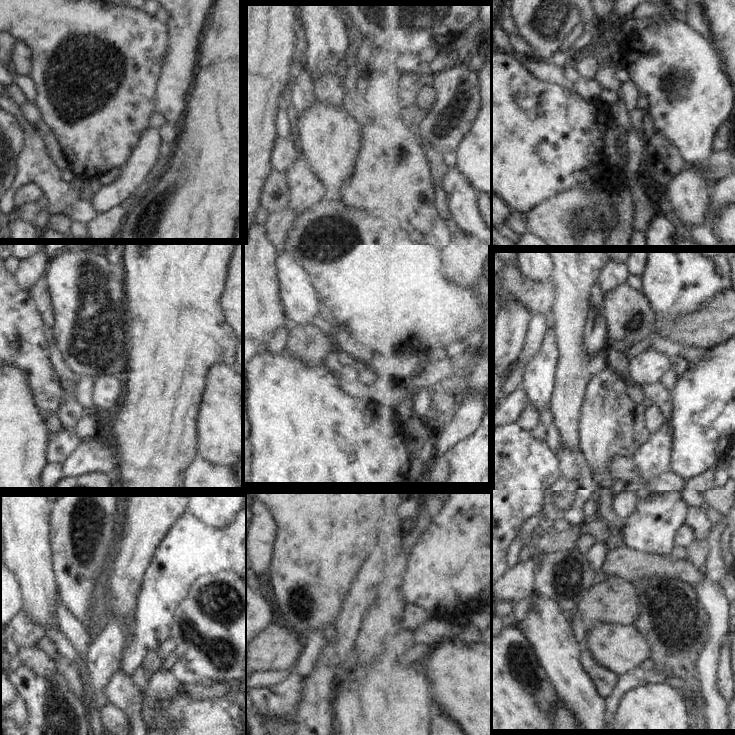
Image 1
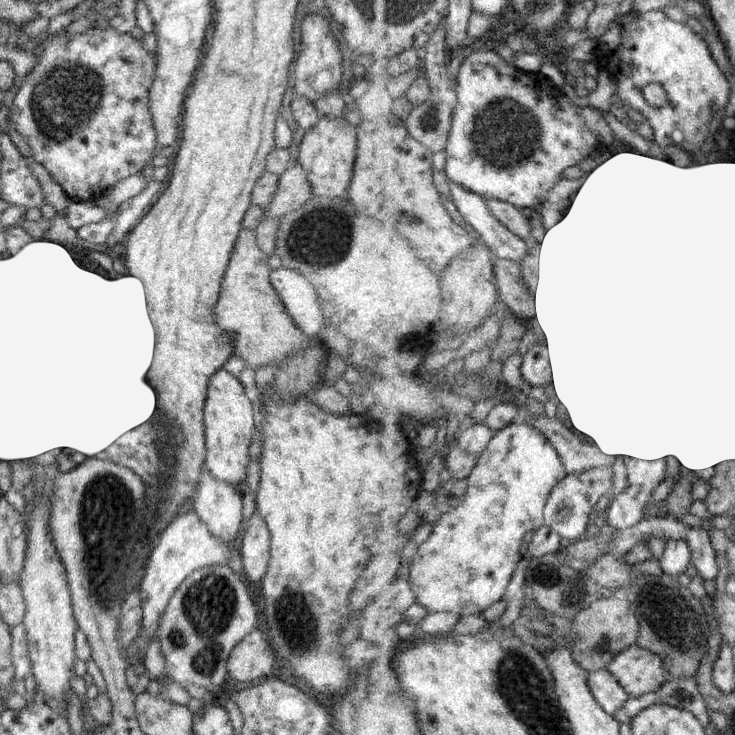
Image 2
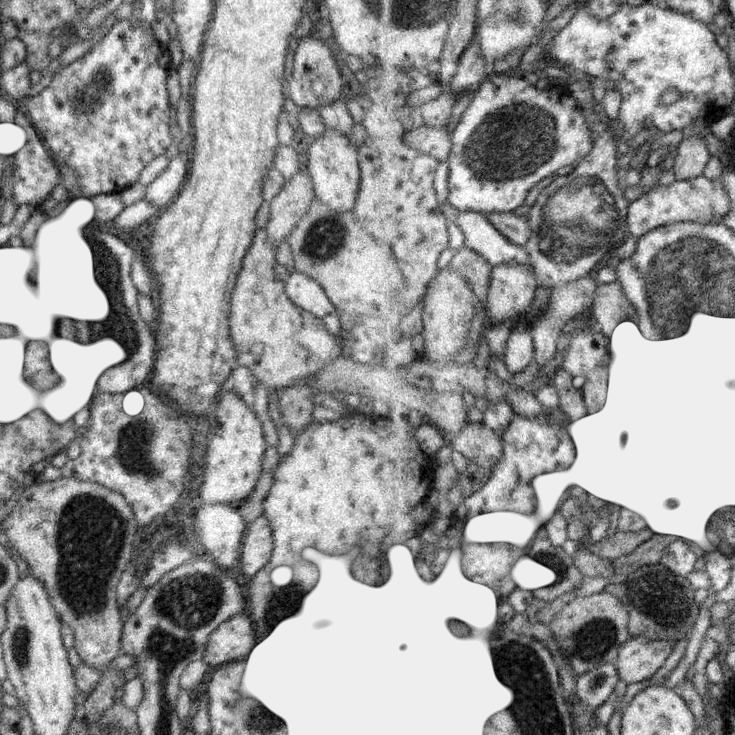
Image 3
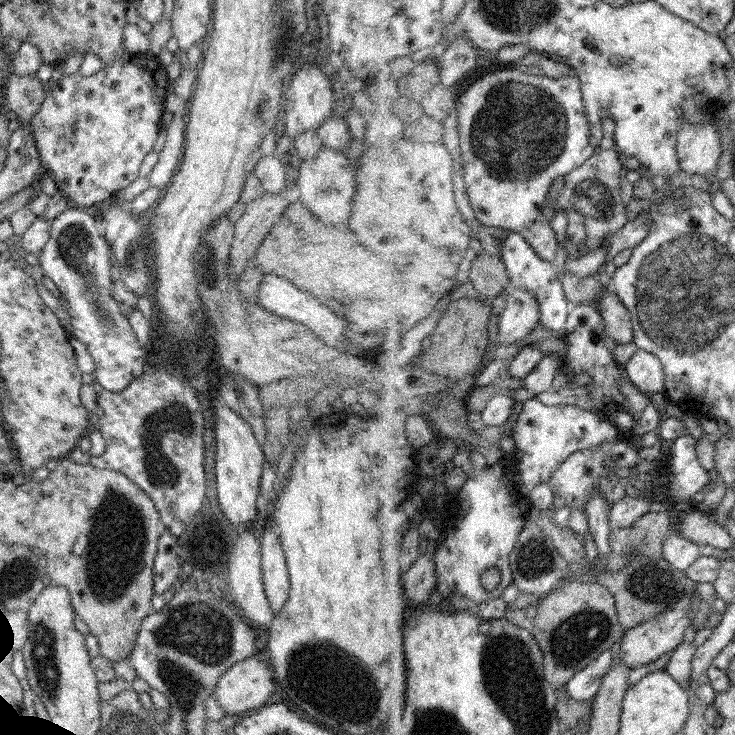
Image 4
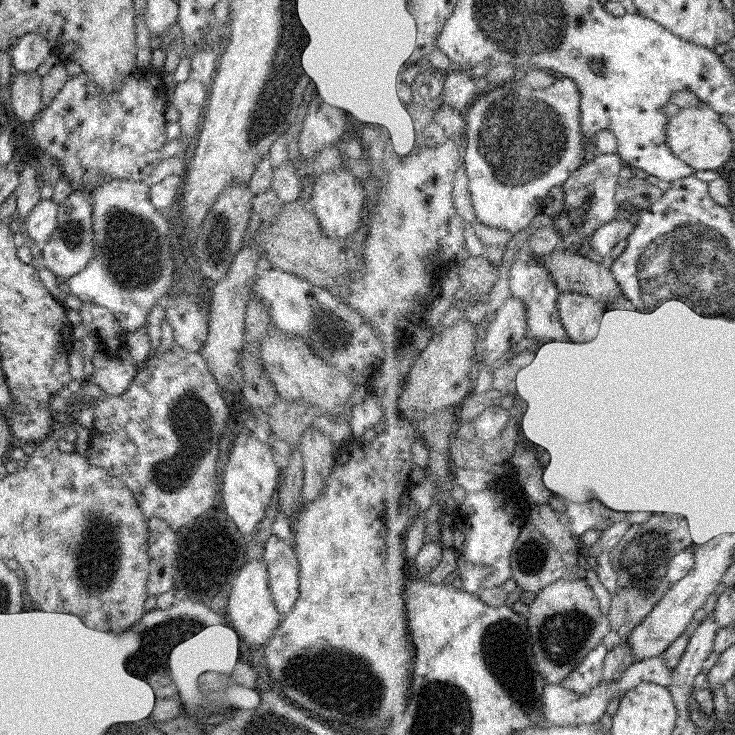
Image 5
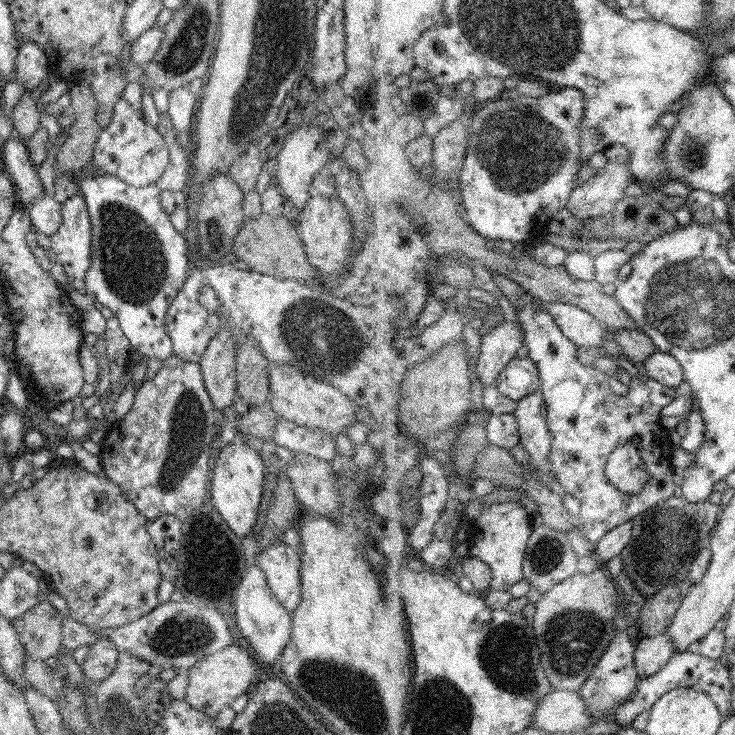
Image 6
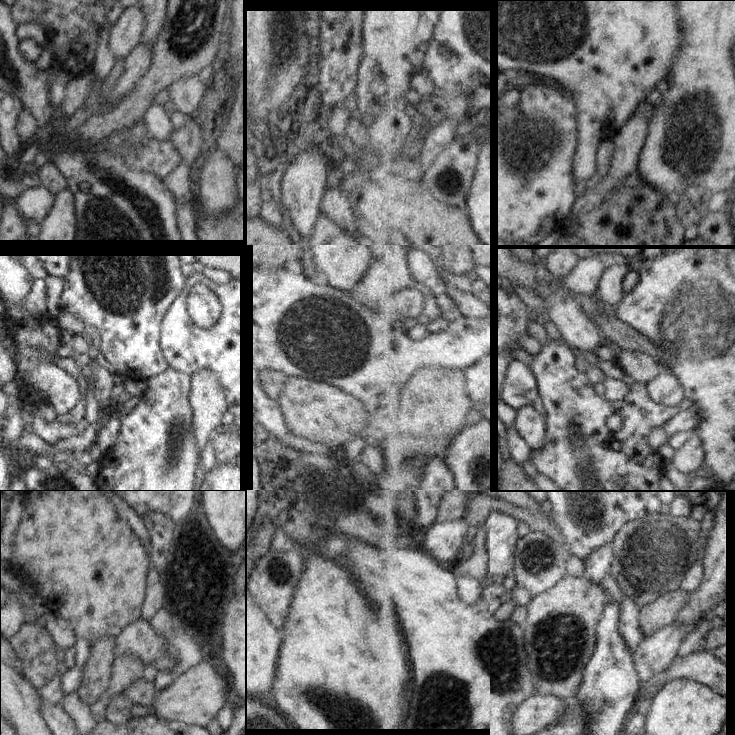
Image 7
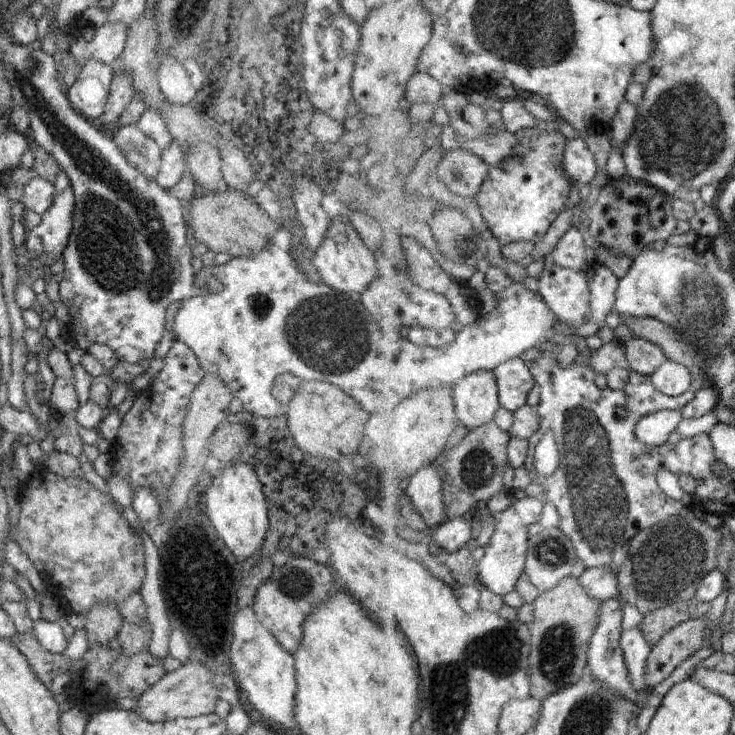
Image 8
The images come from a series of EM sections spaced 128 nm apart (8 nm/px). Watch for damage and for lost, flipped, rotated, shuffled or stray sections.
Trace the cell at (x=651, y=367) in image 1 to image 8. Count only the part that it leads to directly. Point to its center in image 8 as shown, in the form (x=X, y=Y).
(x=674, y=379)

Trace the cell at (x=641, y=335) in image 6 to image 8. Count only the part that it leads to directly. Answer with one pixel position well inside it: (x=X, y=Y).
(x=645, y=357)

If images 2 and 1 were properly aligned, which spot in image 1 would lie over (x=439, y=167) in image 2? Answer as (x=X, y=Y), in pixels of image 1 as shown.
(x=447, y=180)

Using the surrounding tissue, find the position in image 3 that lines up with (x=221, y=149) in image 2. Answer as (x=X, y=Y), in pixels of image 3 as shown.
(x=230, y=136)

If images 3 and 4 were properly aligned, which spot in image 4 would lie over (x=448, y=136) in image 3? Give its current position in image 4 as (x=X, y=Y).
(x=450, y=121)

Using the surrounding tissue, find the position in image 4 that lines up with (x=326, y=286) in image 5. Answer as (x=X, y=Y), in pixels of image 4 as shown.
(x=319, y=288)

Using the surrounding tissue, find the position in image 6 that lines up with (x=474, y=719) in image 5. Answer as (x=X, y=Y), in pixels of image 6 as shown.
(x=473, y=725)

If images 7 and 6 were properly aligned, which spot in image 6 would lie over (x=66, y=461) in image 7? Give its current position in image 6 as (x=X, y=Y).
(x=74, y=442)

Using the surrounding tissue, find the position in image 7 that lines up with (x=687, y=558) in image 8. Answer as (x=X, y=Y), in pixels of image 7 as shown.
(x=676, y=555)

